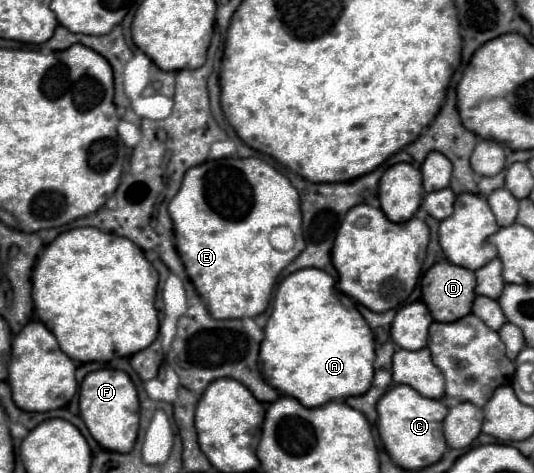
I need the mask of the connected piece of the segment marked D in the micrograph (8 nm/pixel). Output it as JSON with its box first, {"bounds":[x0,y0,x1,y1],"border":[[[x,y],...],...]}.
{"bounds":[421,261,475,321],"border":[[[447,261],[435,263],[423,275],[421,287],[423,303],[435,321],[457,321],[471,313],[475,299],[473,271]]]}

